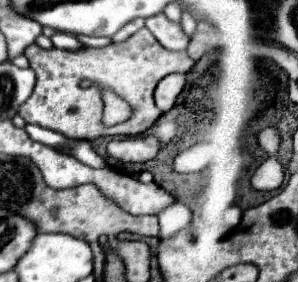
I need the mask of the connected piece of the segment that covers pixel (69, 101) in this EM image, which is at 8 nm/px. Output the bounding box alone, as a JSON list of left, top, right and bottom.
[20,30,194,140]

